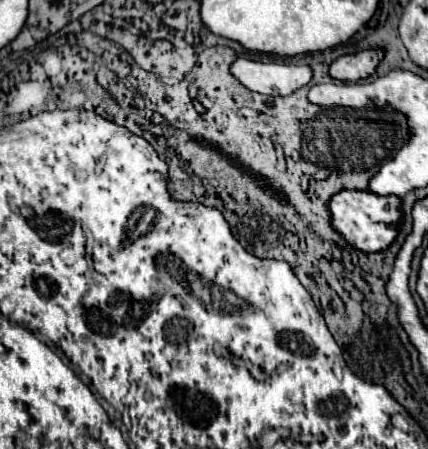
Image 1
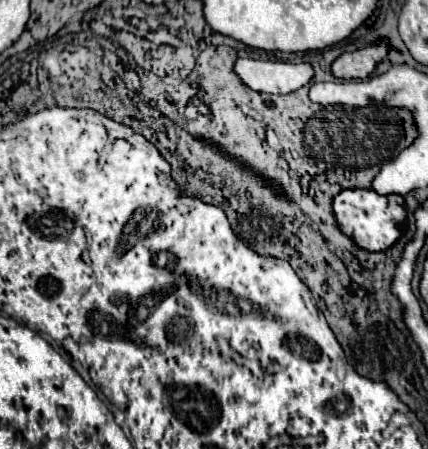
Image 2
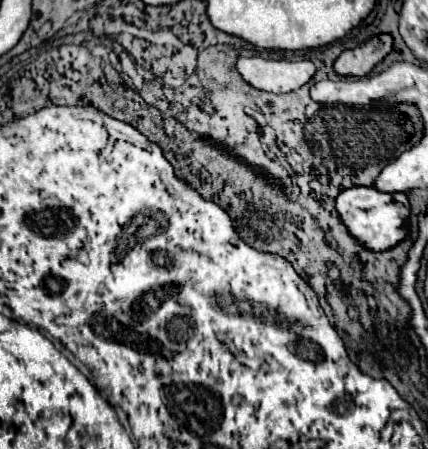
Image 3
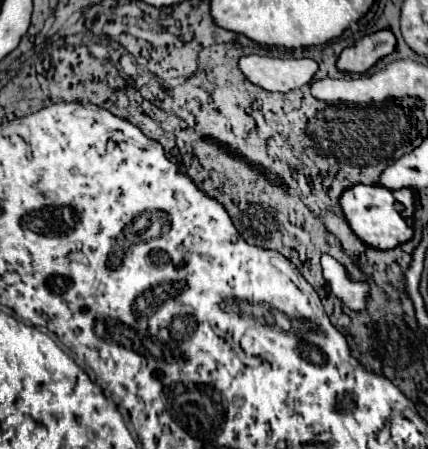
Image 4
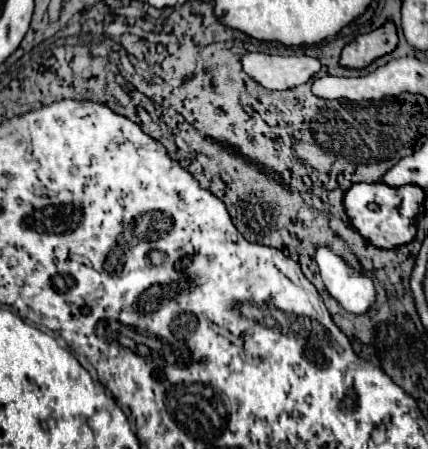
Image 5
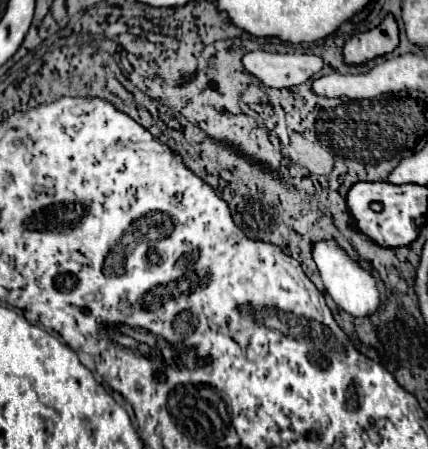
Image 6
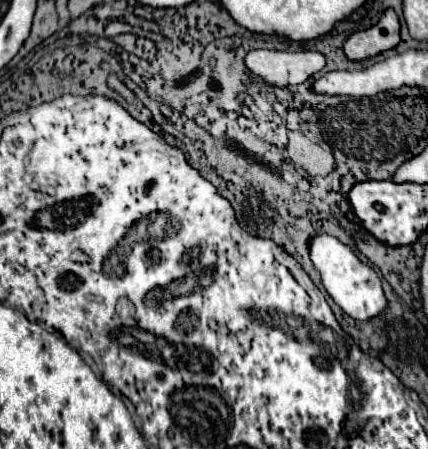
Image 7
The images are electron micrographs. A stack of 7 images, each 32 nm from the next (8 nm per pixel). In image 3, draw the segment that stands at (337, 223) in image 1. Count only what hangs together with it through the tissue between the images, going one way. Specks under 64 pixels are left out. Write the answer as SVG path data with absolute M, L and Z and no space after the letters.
M354 186L342 190L336 198L336 210L350 234L370 250L388 250L402 242L410 232L406 228L410 216L410 200L406 192L380 192L374 186Z

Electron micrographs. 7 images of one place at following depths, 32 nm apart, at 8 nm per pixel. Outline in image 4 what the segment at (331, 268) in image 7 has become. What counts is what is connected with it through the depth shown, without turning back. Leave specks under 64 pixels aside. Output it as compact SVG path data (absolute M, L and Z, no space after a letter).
M330 254L320 256L322 276L326 284L330 286L330 292L350 310L364 310L370 298L370 286L366 280L352 280L346 272L346 268L332 258Z

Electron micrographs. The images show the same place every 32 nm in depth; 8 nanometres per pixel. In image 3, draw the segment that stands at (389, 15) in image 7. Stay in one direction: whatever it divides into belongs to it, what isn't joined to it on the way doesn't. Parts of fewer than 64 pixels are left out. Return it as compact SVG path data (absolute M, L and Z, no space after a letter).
M378 34L374 38L364 40L360 46L352 50L344 50L334 68L342 76L366 76L384 56L388 56L394 48L394 38L390 34Z

